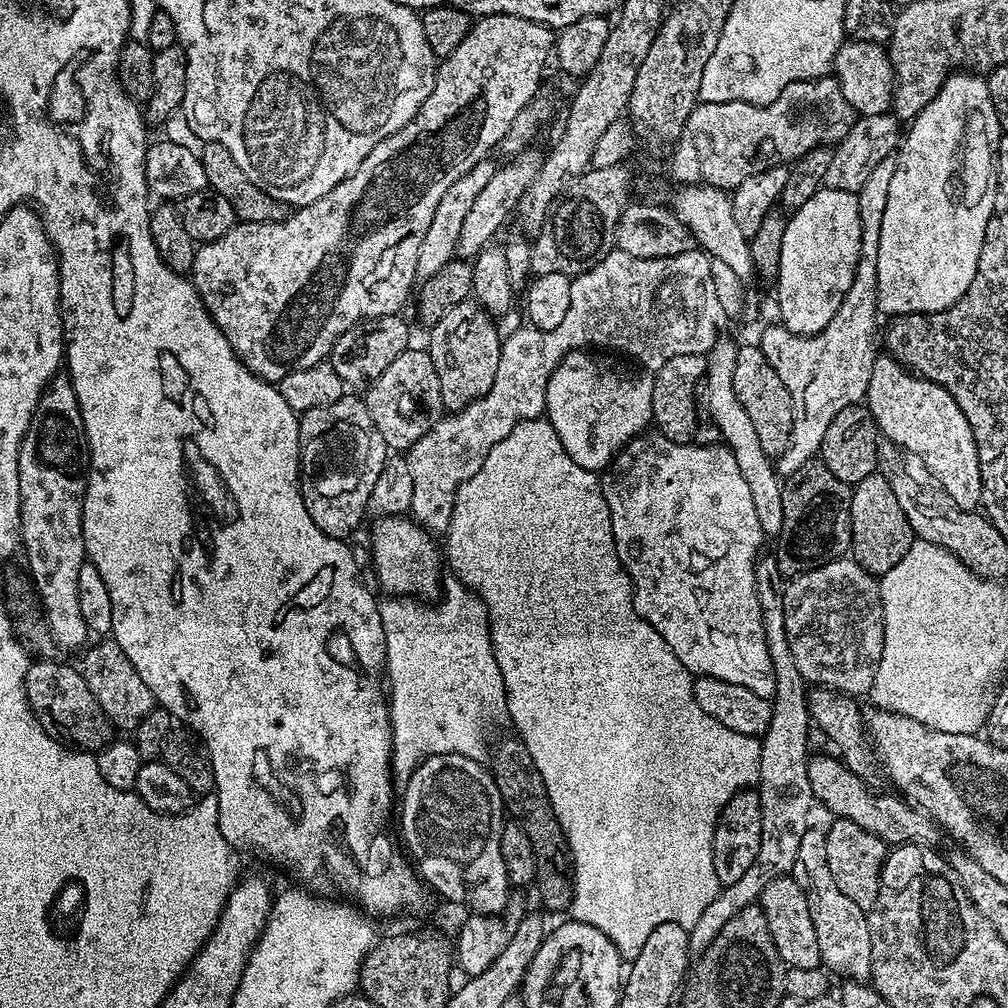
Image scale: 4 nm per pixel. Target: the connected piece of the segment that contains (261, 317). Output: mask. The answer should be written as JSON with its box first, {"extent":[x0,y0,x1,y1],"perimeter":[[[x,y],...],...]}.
{"extent":[190,16,554,382],"perimeter":[[[517,16],[479,17],[469,27],[462,42],[458,42],[458,46],[454,46],[454,50],[439,61],[436,70],[436,85],[434,90],[430,90],[430,98],[422,102],[418,114],[414,114],[414,118],[410,118],[410,122],[406,122],[402,130],[378,142],[378,146],[374,146],[374,150],[366,154],[362,166],[358,166],[358,170],[354,170],[350,178],[338,182],[338,186],[334,186],[330,194],[318,198],[318,202],[310,202],[297,207],[282,222],[258,222],[257,224],[238,222],[229,232],[222,234],[222,238],[197,247],[194,266],[190,273],[192,285],[198,290],[218,330],[226,334],[226,342],[230,342],[230,346],[236,351],[240,361],[252,371],[254,376],[259,380],[279,382],[296,368],[323,364],[329,359],[330,345],[338,342],[338,338],[346,334],[346,330],[350,330],[363,321],[373,320],[379,316],[395,316],[401,311],[400,307],[407,302],[408,295],[410,295],[409,300],[413,295],[414,285],[417,283],[418,246],[422,246],[422,237],[426,235],[426,230],[430,226],[430,218],[434,218],[434,210],[438,210],[438,201],[442,199],[442,194],[446,194],[446,190],[450,190],[450,186],[454,186],[454,182],[458,182],[458,178],[462,178],[462,174],[469,172],[479,160],[485,159],[492,147],[495,149],[501,143],[503,136],[513,125],[514,118],[518,117],[522,109],[541,91],[540,75],[544,72],[544,63],[550,60],[553,52],[554,32],[544,24],[530,22],[526,18]]]}

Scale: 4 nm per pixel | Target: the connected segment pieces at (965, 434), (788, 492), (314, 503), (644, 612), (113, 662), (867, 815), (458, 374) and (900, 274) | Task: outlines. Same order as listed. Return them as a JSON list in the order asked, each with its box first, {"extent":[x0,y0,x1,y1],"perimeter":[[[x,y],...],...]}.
[{"extent":[867,354,984,510],"perimeter":[[[880,354],[874,362],[874,374],[870,374],[867,404],[883,439],[919,458],[957,506],[972,510],[981,503],[984,491],[976,439],[958,402],[945,388],[909,372],[892,356]]]},{"extent":[774,462,852,578],"perimeter":[[[823,462],[802,466],[782,484],[782,530],[774,555],[781,576],[791,578],[847,557],[852,546],[852,488],[834,478]]]},{"extent":[299,394,390,541],"perimeter":[[[345,394],[342,398],[338,398],[338,402],[333,402],[331,406],[318,406],[314,410],[306,410],[299,413],[300,418],[300,493],[302,494],[302,502],[306,506],[306,514],[310,514],[310,518],[314,522],[314,526],[318,526],[318,530],[322,530],[322,534],[326,534],[335,540],[347,541],[348,535],[359,526],[364,520],[364,512],[369,511],[368,500],[372,496],[374,490],[374,482],[378,482],[378,474],[382,474],[384,465],[390,459],[390,449],[388,443],[382,438],[382,434],[378,434],[378,426],[374,426],[374,418],[370,418],[370,410],[366,410],[363,399],[356,394]]]},{"extent":[600,430,775,698],"perimeter":[[[648,430],[635,436],[629,444],[624,445],[616,453],[611,464],[603,469],[600,476],[602,494],[606,498],[606,506],[610,506],[612,533],[618,550],[618,558],[624,571],[632,580],[632,605],[636,613],[674,650],[674,658],[682,662],[686,671],[693,677],[709,676],[722,682],[730,682],[734,686],[746,686],[746,690],[754,690],[754,694],[765,698],[775,697],[774,666],[770,662],[770,654],[766,650],[766,634],[762,626],[762,610],[758,602],[756,589],[756,562],[762,555],[760,547],[766,543],[766,537],[758,522],[758,513],[754,510],[754,501],[750,498],[750,486],[746,486],[746,478],[742,478],[742,470],[738,470],[738,462],[734,462],[734,454],[723,446],[703,448],[693,442],[680,443],[661,435],[656,430]]]},{"extent":[82,638,157,730],"perimeter":[[[100,638],[95,643],[83,653],[85,656],[82,671],[86,678],[86,686],[90,686],[90,694],[94,694],[94,698],[98,698],[98,706],[102,706],[113,729],[134,730],[140,725],[142,718],[146,718],[146,714],[150,714],[153,708],[157,707],[150,686],[146,686],[146,682],[142,682],[138,670],[134,670],[130,658],[126,658],[126,654],[122,654],[122,646],[118,646],[116,640]]]},{"extent":[808,755,938,846],"perimeter":[[[813,755],[808,762],[808,773],[813,797],[819,803],[821,800],[833,812],[833,817],[858,822],[862,830],[870,830],[870,834],[882,838],[889,846],[935,841],[938,825],[931,816],[899,795],[879,796],[871,792],[869,785],[852,773],[843,759],[832,756]]]},{"extent":[426,299,502,413],"perimeter":[[[475,299],[458,302],[454,310],[449,310],[442,322],[431,325],[426,343],[430,362],[438,370],[441,405],[449,413],[461,412],[470,402],[482,398],[490,386],[494,386],[494,377],[498,374],[498,358],[502,332],[496,329],[497,321]]]},{"extent":[876,70,1002,318],"perimeter":[[[960,70],[949,76],[942,90],[911,121],[912,129],[907,129],[899,145],[886,215],[882,218],[882,238],[878,238],[876,306],[888,318],[944,312],[957,304],[974,282],[986,226],[996,212],[996,147],[1002,135],[986,79],[976,75],[980,74]]]}]

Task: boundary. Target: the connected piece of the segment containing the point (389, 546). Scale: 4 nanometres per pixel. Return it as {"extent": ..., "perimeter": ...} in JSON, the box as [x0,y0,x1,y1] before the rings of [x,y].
{"extent":[371,516,444,599],"perimeter":[[[384,516],[372,532],[371,565],[381,588],[388,596],[435,599],[442,590],[444,562],[439,549],[434,549],[433,535],[409,517]]]}

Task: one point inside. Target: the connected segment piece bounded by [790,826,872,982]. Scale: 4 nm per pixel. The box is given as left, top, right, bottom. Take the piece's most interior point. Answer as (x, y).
(842, 926)

